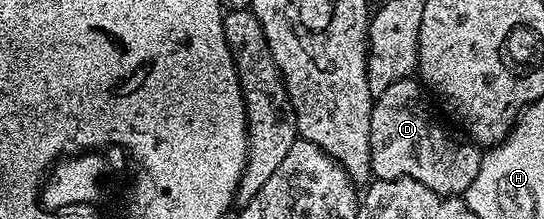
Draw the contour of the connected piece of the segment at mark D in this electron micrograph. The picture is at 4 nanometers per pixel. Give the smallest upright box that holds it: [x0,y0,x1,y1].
[369,77,484,197]

